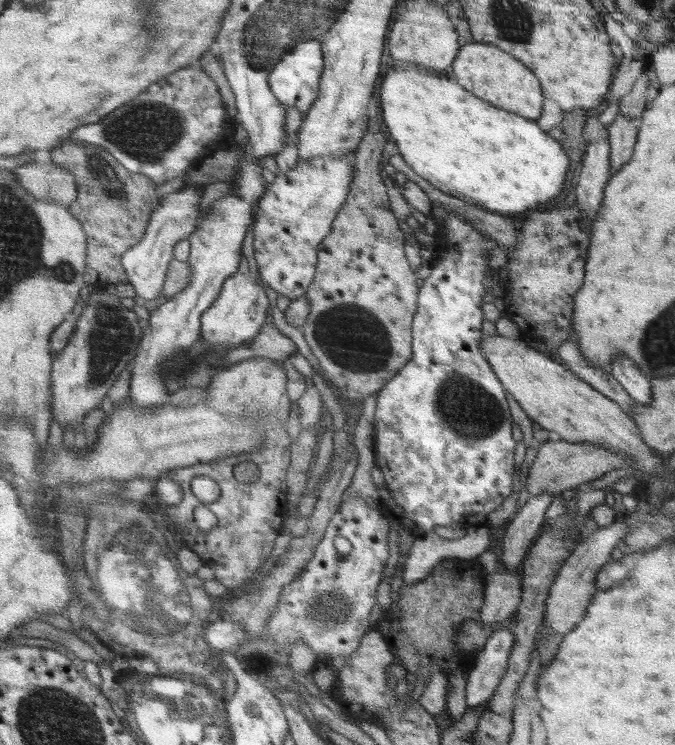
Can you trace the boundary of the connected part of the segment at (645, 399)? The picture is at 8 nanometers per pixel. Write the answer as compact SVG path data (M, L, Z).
M617 356L610 366L612 376L639 404L651 402L651 382L627 356Z

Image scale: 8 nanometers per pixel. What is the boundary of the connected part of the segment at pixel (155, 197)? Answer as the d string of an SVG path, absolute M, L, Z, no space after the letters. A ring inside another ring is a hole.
M63 140L58 147L50 151L46 157L51 159L60 168L71 172L75 178L77 190L76 201L70 205L70 211L79 216L84 233L88 236L87 243L87 275L86 284L92 290L107 290L111 285L127 282L127 272L124 271L123 255L133 246L138 245L144 239L152 219L152 212L162 206L160 197L160 185L157 185L147 175L134 173L124 168L111 154L108 154L101 146L82 142L81 140Z

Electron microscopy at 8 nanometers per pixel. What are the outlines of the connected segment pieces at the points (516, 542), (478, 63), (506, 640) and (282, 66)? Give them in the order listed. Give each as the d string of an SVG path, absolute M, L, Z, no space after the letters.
M543 492L530 497L515 514L502 538L500 563L507 572L517 571L520 562L527 555L529 548L544 526L546 509L556 498L556 494Z
M465 44L452 65L451 76L466 90L471 91L478 98L500 106L504 110L513 112L528 119L537 119L542 116L542 104L544 96L538 84L538 78L516 58L502 52L496 46L488 44Z
M506 627L494 629L488 637L483 651L477 654L475 667L468 672L465 687L467 708L476 708L492 698L505 675L514 643L514 635Z
M320 38L302 42L291 49L282 59L277 60L270 71L272 94L275 94L275 97L280 102L284 102L286 106L296 107L303 116L306 116L319 96L319 82L322 80L324 68L326 68L326 64L323 62L323 47Z

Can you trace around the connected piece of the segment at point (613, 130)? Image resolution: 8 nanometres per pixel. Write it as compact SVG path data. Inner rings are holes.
M619 112L607 126L610 147L610 172L614 175L634 156L635 142L638 140L640 120L627 118Z

